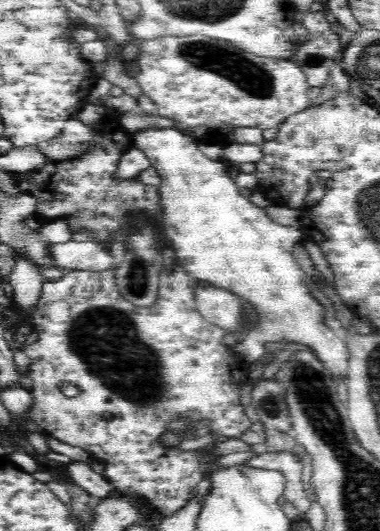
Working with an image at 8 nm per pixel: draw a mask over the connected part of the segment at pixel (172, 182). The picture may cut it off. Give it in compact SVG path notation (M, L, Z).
M166 127L163 129L152 128L150 130L144 130L144 132L134 133L131 136L133 143L132 146L139 148L145 153L146 157L150 159L149 161L151 166L156 168L156 172L158 172L158 176L161 178L161 185L158 186L158 189L162 200L162 208L160 212L160 216L162 216L162 218L158 218L158 222L162 220L164 232L166 232L168 240L172 242L172 248L174 248L173 251L177 256L178 266L196 278L199 282L204 281L205 283L210 283L211 285L224 288L240 295L251 304L250 309L256 311L256 314L258 314L258 318L256 318L256 322L254 322L251 330L245 332L242 342L236 344L234 354L240 354L240 356L242 356L242 360L249 365L257 362L261 356L264 356L264 344L266 344L266 342L278 342L283 340L296 342L310 347L318 359L320 359L326 368L328 368L328 371L332 372L332 376L334 376L336 382L338 382L340 378L344 380L349 372L349 348L344 341L336 336L336 332L334 332L334 330L329 329L328 326L324 325L324 307L322 307L317 299L312 297L311 288L306 283L304 271L300 269L300 265L298 265L292 255L293 246L304 239L304 234L302 234L300 228L294 226L281 226L280 224L270 220L265 209L254 205L252 202L248 201L248 198L240 195L240 190L235 183L235 180L228 176L226 162L223 159L218 161L210 160L208 156L204 156L204 154L198 150L199 141L194 140L193 137L180 131L180 129L176 129L176 127Z

